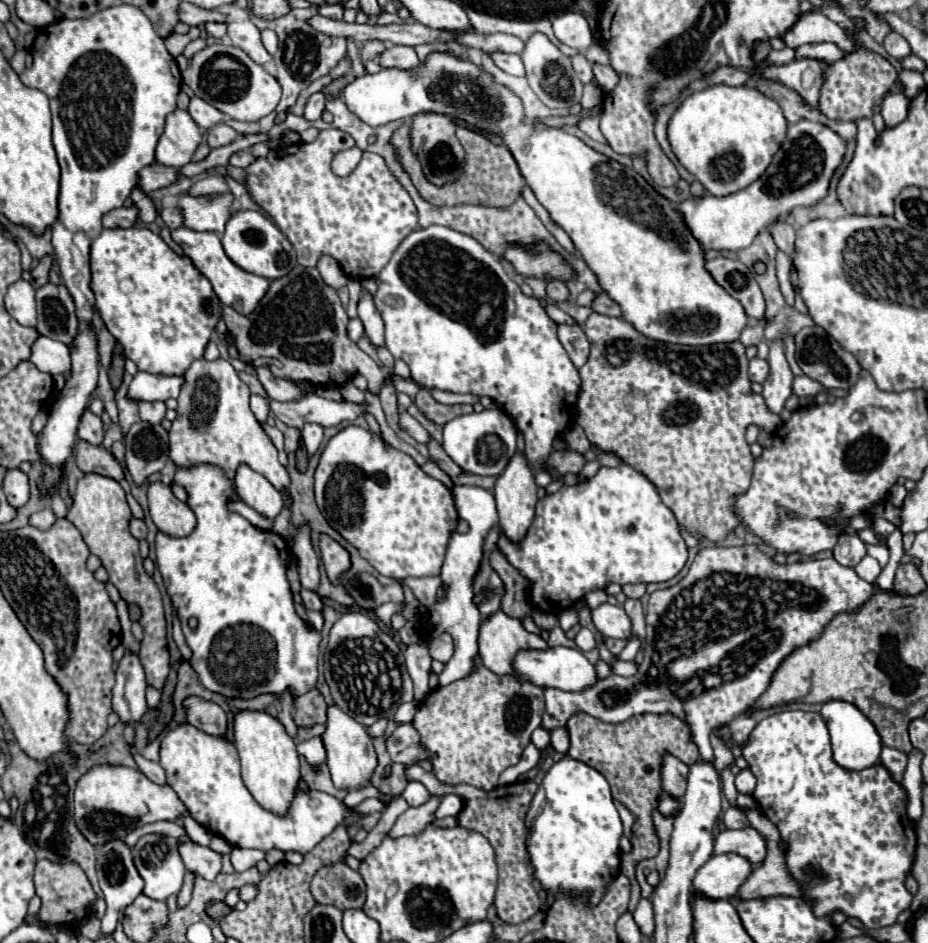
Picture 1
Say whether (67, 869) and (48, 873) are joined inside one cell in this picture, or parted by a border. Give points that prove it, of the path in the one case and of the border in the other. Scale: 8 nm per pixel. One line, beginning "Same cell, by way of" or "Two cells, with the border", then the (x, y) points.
Same cell, by way of (60, 876)

